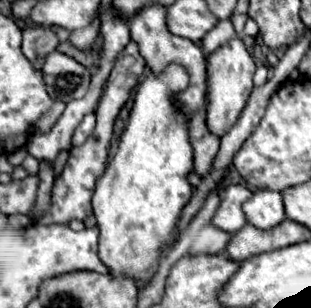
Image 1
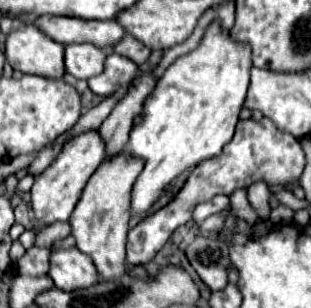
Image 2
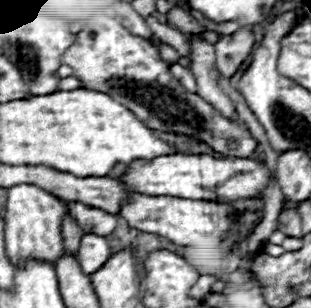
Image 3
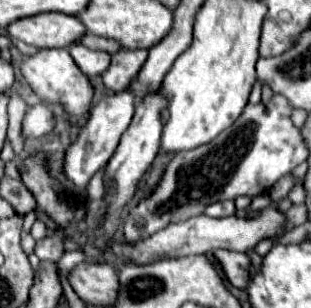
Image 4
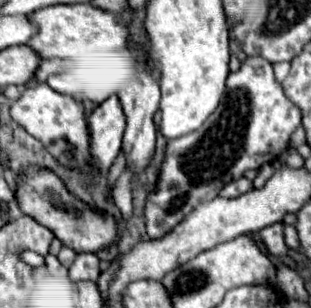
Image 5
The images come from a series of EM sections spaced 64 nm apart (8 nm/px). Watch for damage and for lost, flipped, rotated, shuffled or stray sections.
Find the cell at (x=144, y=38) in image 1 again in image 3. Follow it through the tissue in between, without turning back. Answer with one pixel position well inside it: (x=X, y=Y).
(x=205, y=176)

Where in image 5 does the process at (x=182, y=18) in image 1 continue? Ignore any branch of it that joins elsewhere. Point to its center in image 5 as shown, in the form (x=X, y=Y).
(x=149, y=301)

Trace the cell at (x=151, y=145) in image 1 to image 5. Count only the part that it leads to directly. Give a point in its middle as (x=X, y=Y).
(x=188, y=25)

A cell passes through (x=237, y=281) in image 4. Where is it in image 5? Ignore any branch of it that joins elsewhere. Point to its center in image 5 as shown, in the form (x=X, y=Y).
(x=273, y=236)

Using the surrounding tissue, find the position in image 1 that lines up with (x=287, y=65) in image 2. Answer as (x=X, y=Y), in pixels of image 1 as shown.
(x=71, y=288)

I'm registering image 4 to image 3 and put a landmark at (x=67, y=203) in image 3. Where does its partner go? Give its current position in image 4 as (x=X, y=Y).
(x=143, y=53)

